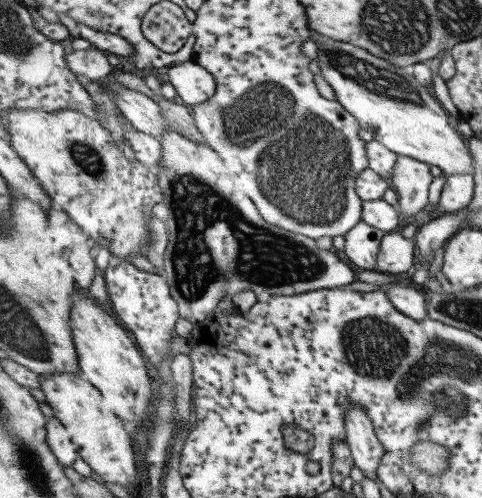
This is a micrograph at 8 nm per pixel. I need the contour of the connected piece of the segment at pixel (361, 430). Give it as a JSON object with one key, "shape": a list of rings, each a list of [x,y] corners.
{"shape":[[[351,405],[345,411],[344,442],[353,465],[357,466],[365,478],[376,477],[376,468],[382,457],[383,447],[375,436],[369,418],[359,405]]]}

